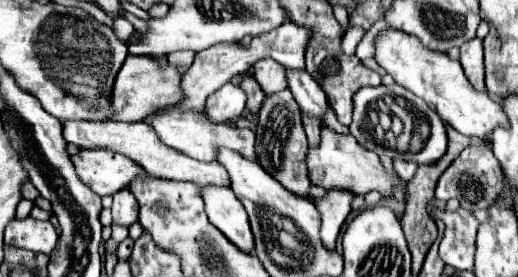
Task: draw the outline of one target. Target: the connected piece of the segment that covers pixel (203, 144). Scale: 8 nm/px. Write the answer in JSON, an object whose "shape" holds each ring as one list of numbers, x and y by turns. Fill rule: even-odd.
{"shape":[[171,111,171,113,159,113,155,115,151,127,157,131,159,139,169,145,175,147,177,151,183,151,185,155,199,159,199,161,217,161,217,149,219,147,229,147,233,151,239,151,243,157,257,161,255,157,255,133,251,129,239,129,239,127,231,127,227,123,211,123,205,113,179,113,179,111]]}

